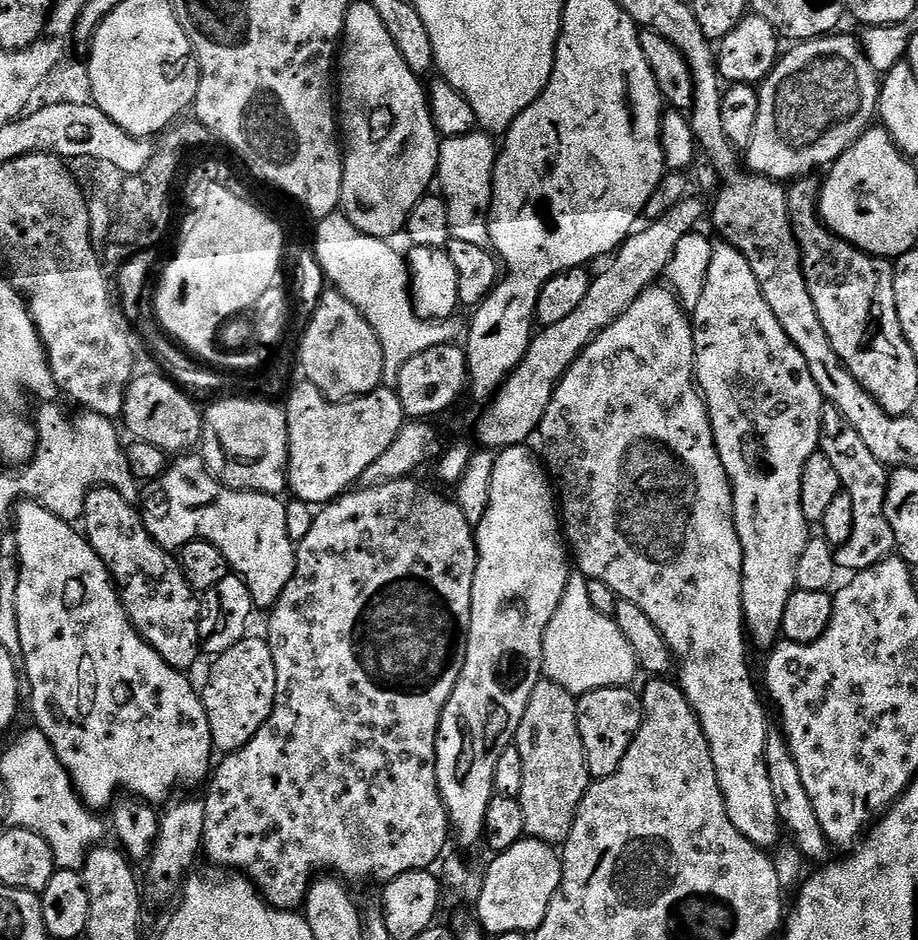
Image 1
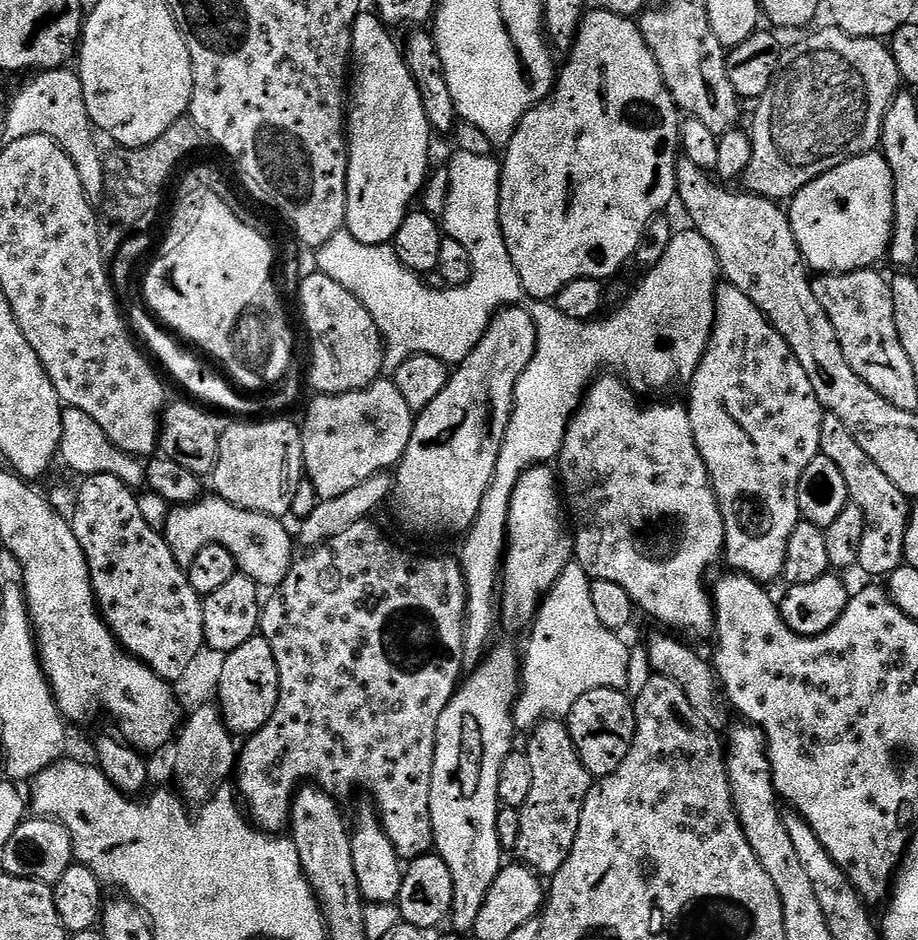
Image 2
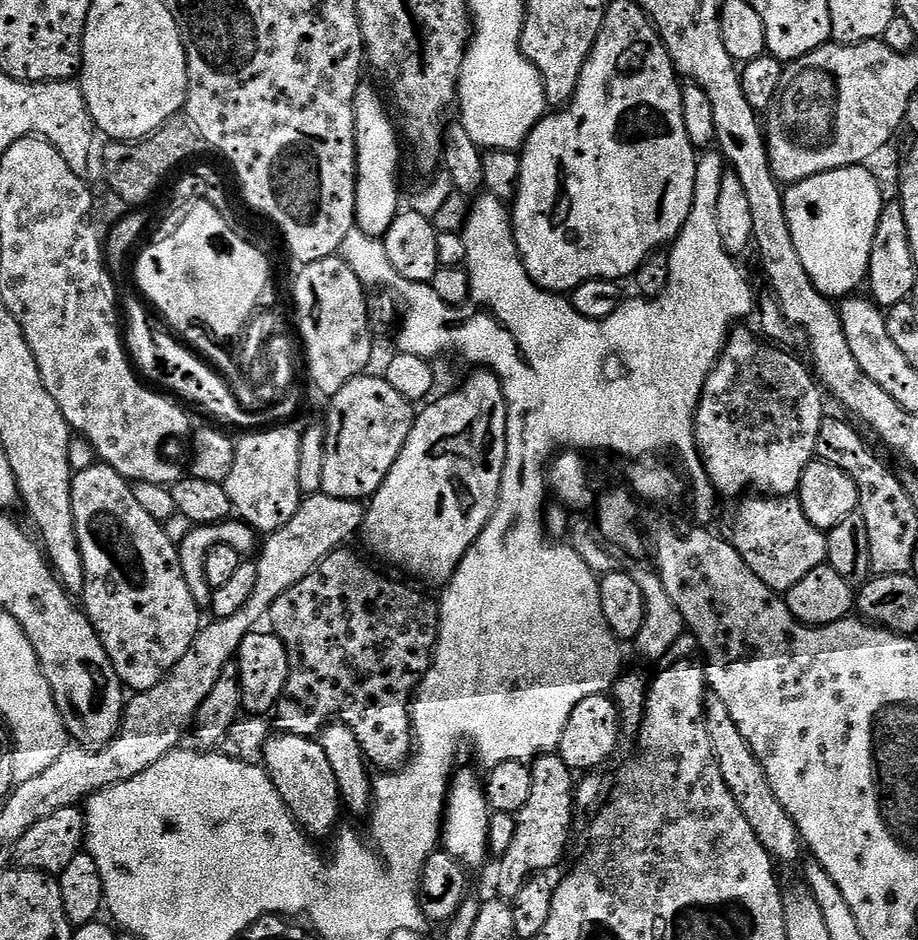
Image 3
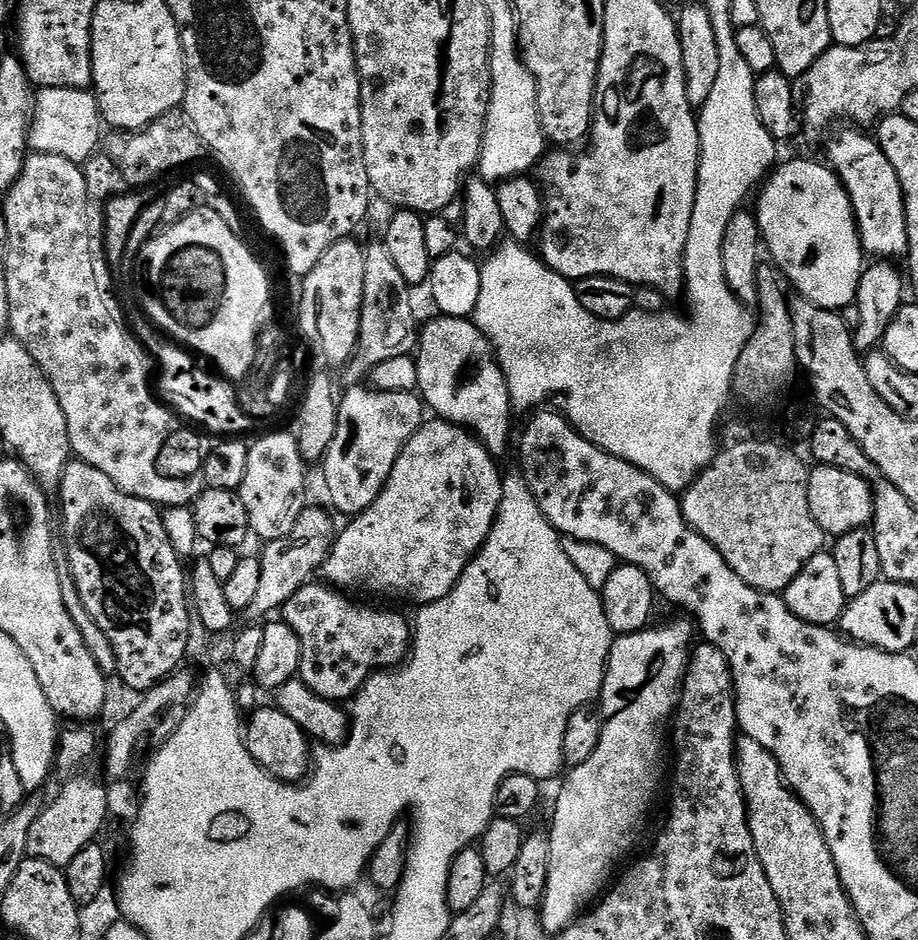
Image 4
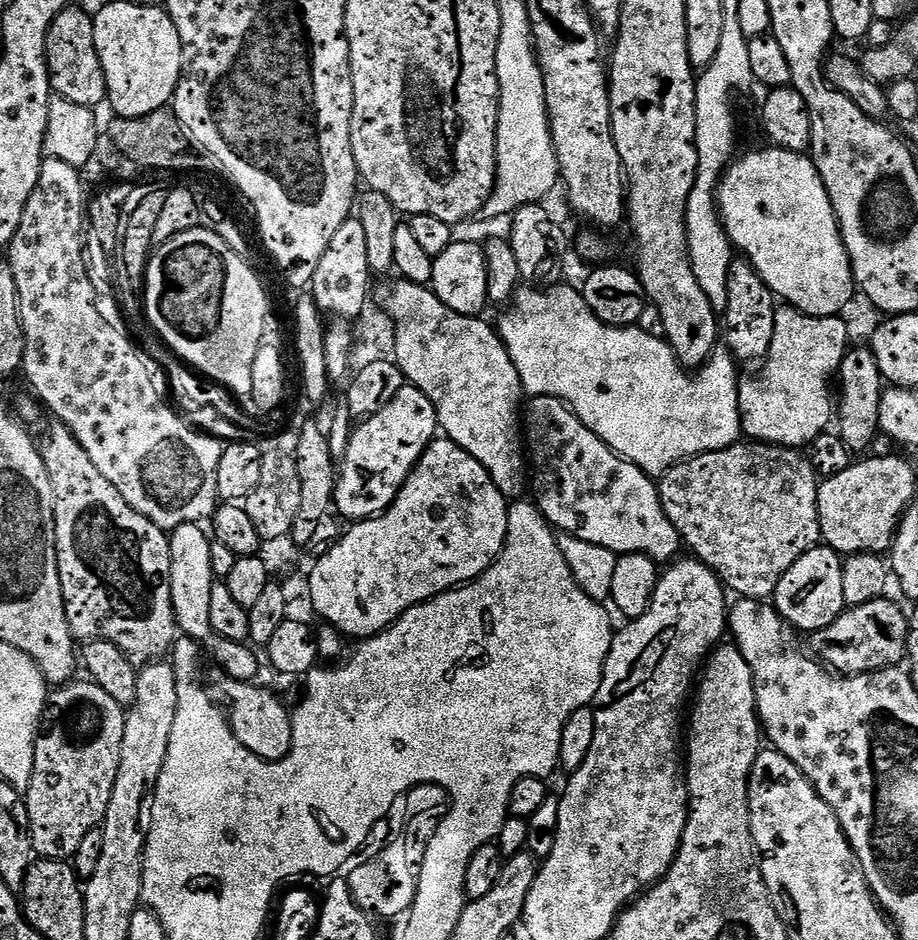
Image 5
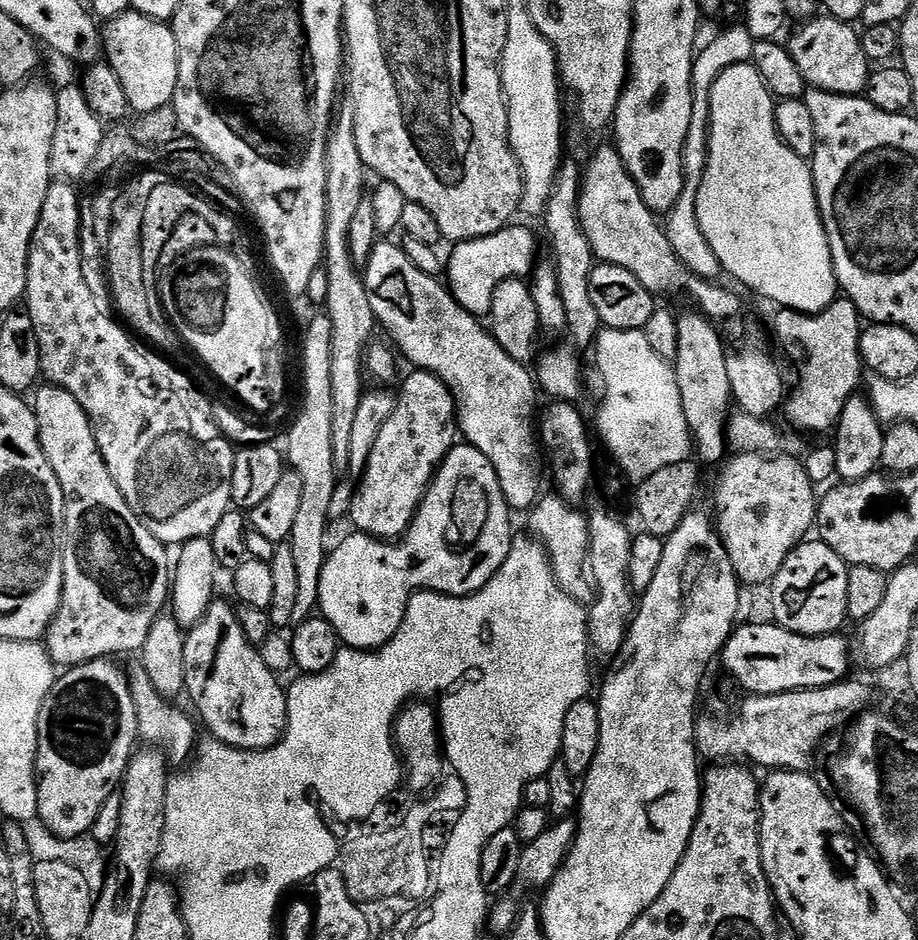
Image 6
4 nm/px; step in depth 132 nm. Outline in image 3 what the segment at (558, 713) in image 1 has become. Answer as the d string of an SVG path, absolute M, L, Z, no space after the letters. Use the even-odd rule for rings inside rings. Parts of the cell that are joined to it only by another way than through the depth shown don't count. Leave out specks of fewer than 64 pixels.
M541 754L531 761L532 785L526 806L516 813L516 832L506 852L499 857L496 874L497 895L512 900L527 878L550 872L564 856L572 832L572 819L578 813L577 777L559 754Z

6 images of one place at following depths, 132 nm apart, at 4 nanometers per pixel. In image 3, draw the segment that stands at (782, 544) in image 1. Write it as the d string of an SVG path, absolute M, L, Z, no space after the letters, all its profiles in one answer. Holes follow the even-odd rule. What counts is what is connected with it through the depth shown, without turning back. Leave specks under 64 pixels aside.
M736 326L731 329L729 338L724 343L724 349L720 351L720 356L717 358L715 366L712 367L712 373L708 375L704 383L704 389L696 407L696 448L700 451L700 461L704 464L704 469L710 478L710 482L716 487L717 493L721 497L736 495L736 497L739 497L749 490L765 496L790 496L799 489L800 476L806 470L808 463L811 460L817 459L816 443L818 442L818 426L822 426L826 415L826 409L824 409L826 396L805 361L804 365L798 357L791 356L788 352L783 352L780 346L773 346L771 343L765 342L755 331L752 333L750 329L740 327L744 326Z

